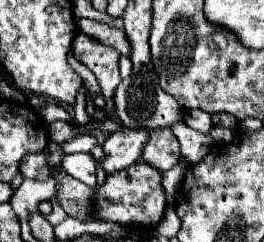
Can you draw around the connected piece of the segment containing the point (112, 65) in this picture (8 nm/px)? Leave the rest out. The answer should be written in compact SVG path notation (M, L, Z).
M78 33L74 39L74 53L78 57L80 63L84 63L98 79L100 87L102 87L102 95L106 99L106 113L110 113L114 109L112 105L112 95L116 85L122 81L120 71L118 71L118 59L120 53L118 49L104 45L100 41L96 41L94 37L88 37L86 33Z

